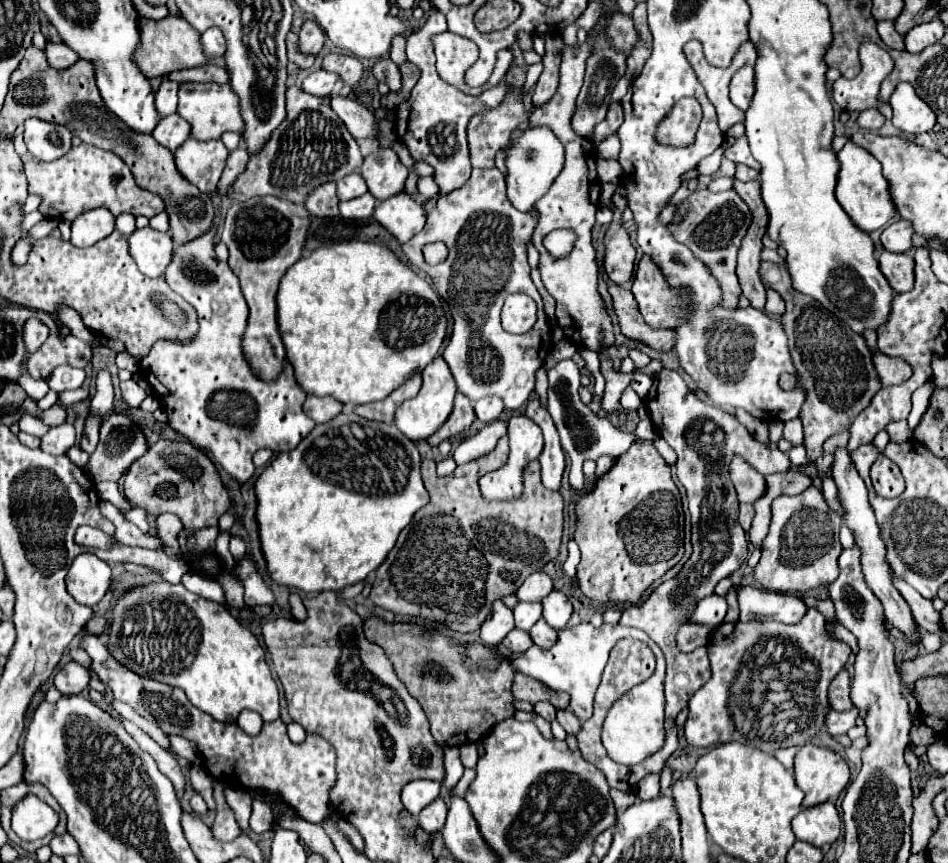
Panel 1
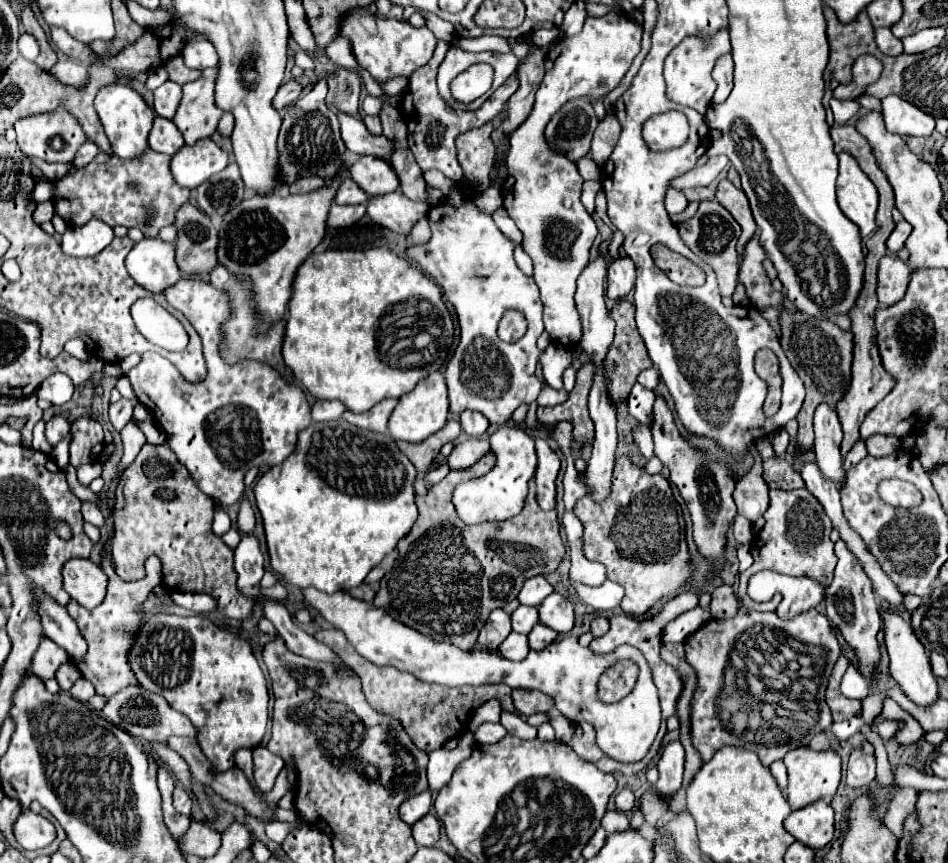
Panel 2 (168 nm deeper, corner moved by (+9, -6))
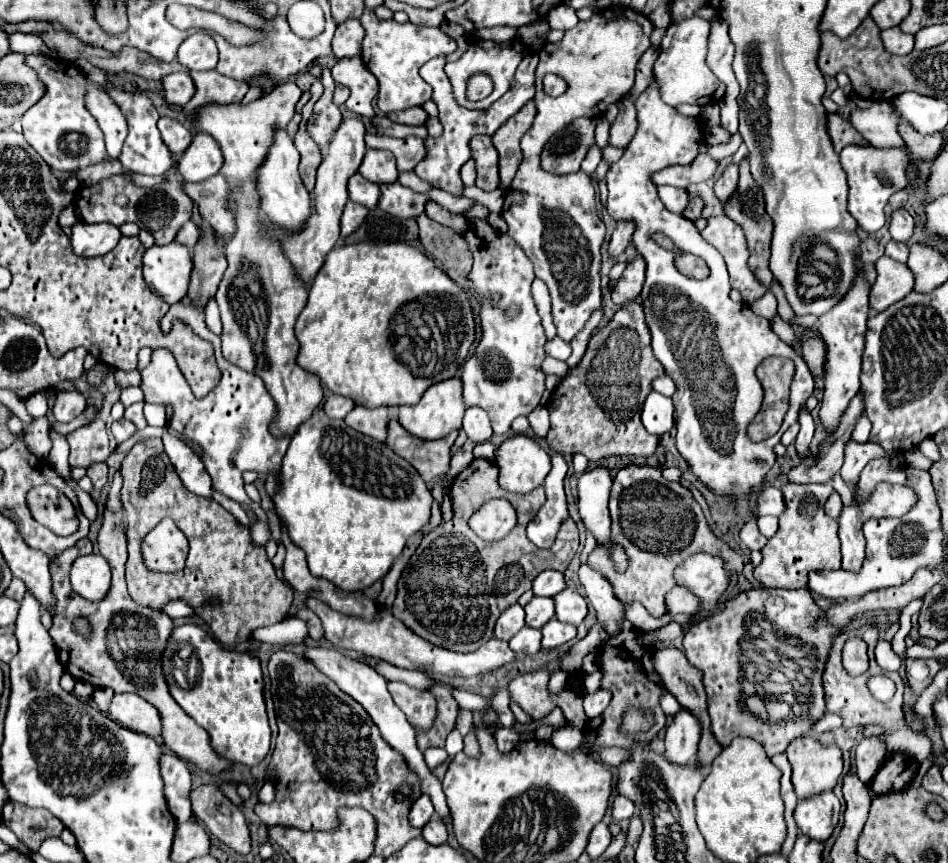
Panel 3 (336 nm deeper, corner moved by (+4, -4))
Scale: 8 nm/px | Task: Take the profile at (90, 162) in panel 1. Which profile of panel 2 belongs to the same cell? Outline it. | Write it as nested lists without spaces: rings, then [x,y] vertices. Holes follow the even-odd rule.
[[[147,150],[143,154],[141,160],[133,162],[133,160],[119,160],[117,156],[111,156],[111,154],[99,154],[91,164],[83,166],[83,168],[75,168],[63,176],[61,180],[55,182],[55,208],[57,208],[57,214],[67,222],[67,224],[73,224],[73,226],[83,226],[85,222],[89,222],[91,218],[99,218],[103,222],[107,222],[109,226],[125,226],[125,228],[139,228],[145,236],[149,238],[157,238],[159,236],[159,230],[163,226],[169,226],[173,224],[173,218],[177,214],[177,210],[191,198],[191,190],[185,190],[181,188],[173,176],[171,176],[171,170],[169,170],[169,162],[171,162],[171,156],[165,156],[165,154],[159,154],[159,152],[153,152],[153,150]]]

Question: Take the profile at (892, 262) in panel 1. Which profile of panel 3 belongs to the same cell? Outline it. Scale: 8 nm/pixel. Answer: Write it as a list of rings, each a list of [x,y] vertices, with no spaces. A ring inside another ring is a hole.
[[[882,256],[876,262],[876,270],[878,276],[870,288],[870,306],[882,312],[914,288],[914,276],[906,264],[896,262],[890,256]]]

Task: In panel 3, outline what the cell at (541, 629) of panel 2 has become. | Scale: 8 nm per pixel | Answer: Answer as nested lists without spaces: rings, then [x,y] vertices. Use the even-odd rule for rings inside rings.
[[[552,618],[544,628],[542,628],[542,648],[556,648],[566,644],[576,636],[576,628],[570,624],[562,624],[556,618]]]

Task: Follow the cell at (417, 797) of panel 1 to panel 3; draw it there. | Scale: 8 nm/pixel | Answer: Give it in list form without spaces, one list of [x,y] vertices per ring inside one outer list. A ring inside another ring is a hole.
[[[420,796],[414,804],[412,804],[412,808],[410,808],[410,814],[408,814],[408,820],[410,820],[410,824],[414,826],[414,828],[422,828],[430,818],[432,818],[432,814],[434,814],[434,804],[432,804],[432,800],[430,800],[430,796]]]

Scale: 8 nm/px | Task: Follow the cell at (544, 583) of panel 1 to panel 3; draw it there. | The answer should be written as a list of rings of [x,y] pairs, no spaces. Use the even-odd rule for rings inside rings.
[[[544,570],[540,572],[538,578],[532,582],[532,592],[534,596],[554,596],[566,588],[562,572],[556,570]]]

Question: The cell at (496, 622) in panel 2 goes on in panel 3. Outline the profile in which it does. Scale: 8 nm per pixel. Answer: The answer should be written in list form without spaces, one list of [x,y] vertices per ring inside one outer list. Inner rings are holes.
[[[514,604],[508,610],[504,610],[502,616],[498,618],[496,628],[494,628],[494,636],[498,640],[508,642],[522,626],[524,626],[524,608],[520,604]]]

